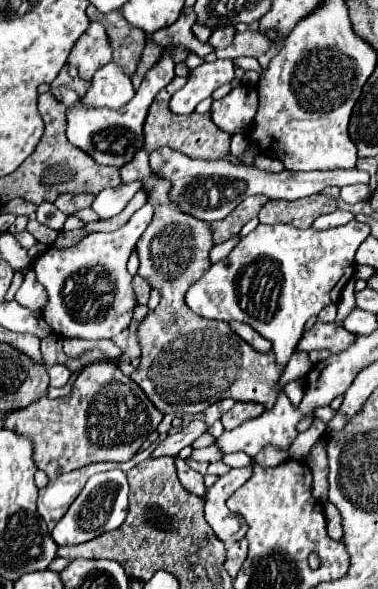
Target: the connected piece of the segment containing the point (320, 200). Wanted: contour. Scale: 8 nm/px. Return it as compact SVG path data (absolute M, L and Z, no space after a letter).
M314 194L300 200L270 200L262 206L258 218L260 224L290 224L294 228L306 230L312 222L324 214L336 210L336 202L326 194Z

